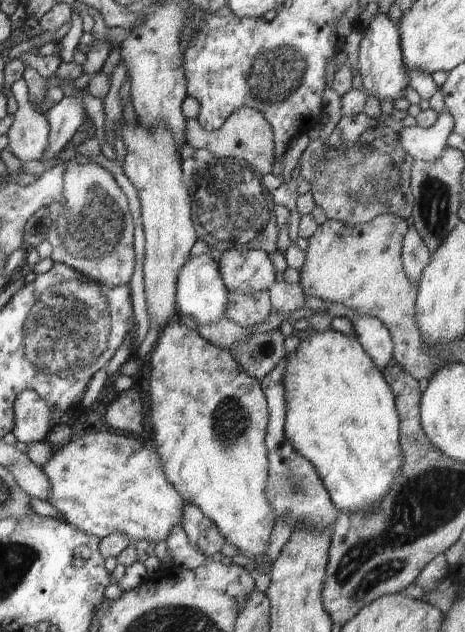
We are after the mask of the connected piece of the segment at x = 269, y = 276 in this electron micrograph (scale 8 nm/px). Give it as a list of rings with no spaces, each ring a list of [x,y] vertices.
[[[233,247],[219,257],[221,278],[229,291],[255,294],[268,291],[276,282],[277,270],[263,250]]]

